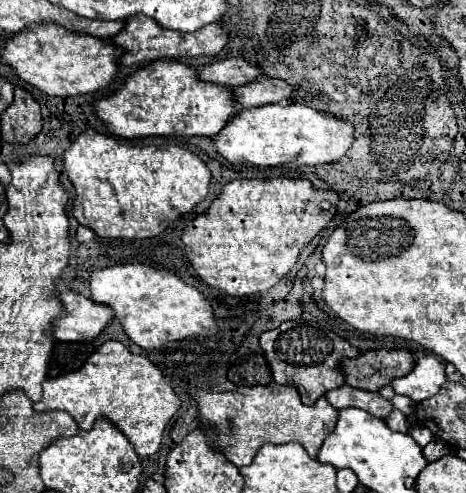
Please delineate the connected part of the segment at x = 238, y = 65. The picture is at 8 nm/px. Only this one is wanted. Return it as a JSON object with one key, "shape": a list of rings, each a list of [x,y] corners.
{"shape":[[[227,58],[221,62],[213,62],[209,66],[205,66],[199,76],[207,82],[215,82],[215,84],[225,84],[225,86],[243,86],[249,84],[253,80],[257,80],[259,76],[263,76],[263,68],[249,64],[245,58]]]}

